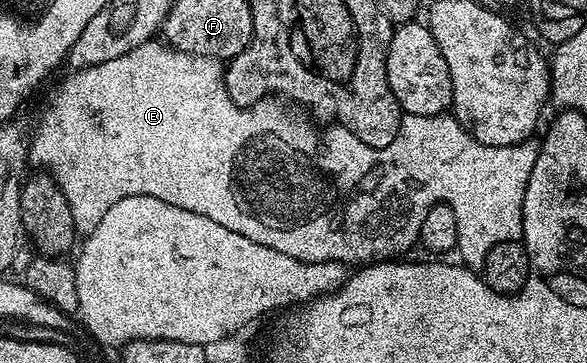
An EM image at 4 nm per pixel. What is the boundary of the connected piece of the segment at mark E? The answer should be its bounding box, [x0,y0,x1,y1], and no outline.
[28,41,540,269]

